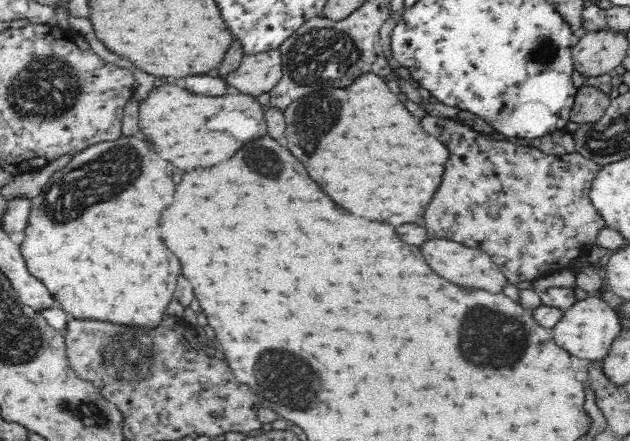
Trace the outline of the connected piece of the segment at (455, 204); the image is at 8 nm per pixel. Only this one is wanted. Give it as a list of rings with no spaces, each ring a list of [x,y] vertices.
[[[425,115],[421,119],[421,125],[425,127],[425,131],[433,137],[437,137],[441,143],[447,145],[451,157],[445,165],[445,173],[443,173],[443,181],[435,193],[435,197],[431,199],[431,203],[427,205],[425,209],[425,215],[423,215],[423,225],[429,233],[429,237],[445,238],[462,243],[467,247],[479,248],[484,250],[492,257],[492,260],[497,264],[497,267],[504,272],[506,277],[506,283],[521,283],[521,281],[535,281],[537,278],[548,276],[549,273],[553,273],[555,269],[559,272],[561,267],[568,267],[573,265],[575,258],[584,255],[589,248],[595,244],[595,238],[600,229],[605,227],[606,223],[603,216],[599,214],[597,208],[591,203],[589,197],[590,187],[592,181],[596,175],[601,171],[602,166],[589,158],[579,153],[569,153],[565,155],[551,155],[543,153],[537,150],[535,147],[516,145],[510,141],[504,140],[492,140],[491,138],[485,138],[483,133],[473,130],[473,128],[465,123],[462,123],[457,118],[445,118],[445,117],[433,117],[433,115]]]

